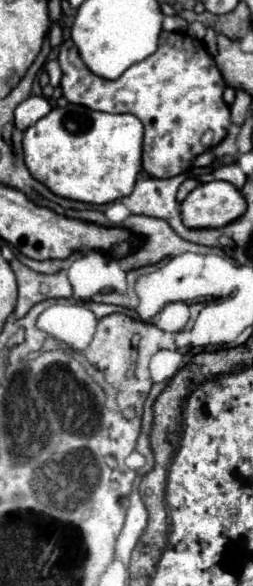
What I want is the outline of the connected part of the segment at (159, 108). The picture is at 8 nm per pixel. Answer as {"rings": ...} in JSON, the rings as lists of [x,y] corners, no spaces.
{"rings":[[[160,33],[160,45],[158,51],[152,57],[146,57],[144,61],[132,65],[122,77],[116,81],[102,79],[94,75],[84,61],[78,55],[76,45],[68,39],[60,45],[60,55],[58,55],[60,67],[62,67],[62,93],[70,103],[84,105],[94,111],[104,111],[104,113],[132,113],[136,115],[142,125],[144,125],[144,149],[142,149],[142,167],[148,175],[152,177],[176,177],[180,173],[186,173],[192,169],[194,159],[204,153],[208,147],[202,143],[202,135],[206,131],[212,131],[212,145],[216,147],[226,135],[230,127],[230,107],[222,99],[224,91],[224,79],[216,67],[214,57],[206,51],[204,43],[200,39],[194,39],[186,33]]]}

